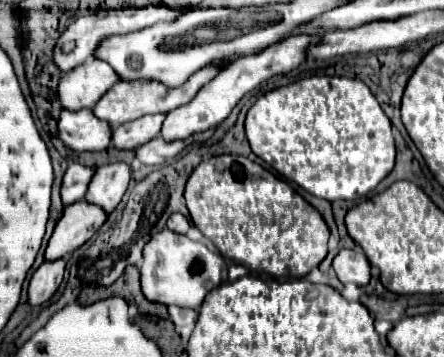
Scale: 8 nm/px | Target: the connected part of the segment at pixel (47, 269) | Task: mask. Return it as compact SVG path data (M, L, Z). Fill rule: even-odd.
M65 258L59 260L51 260L51 262L43 262L31 282L29 282L29 304L37 306L47 302L59 288L59 284L63 282L63 272L65 272Z

